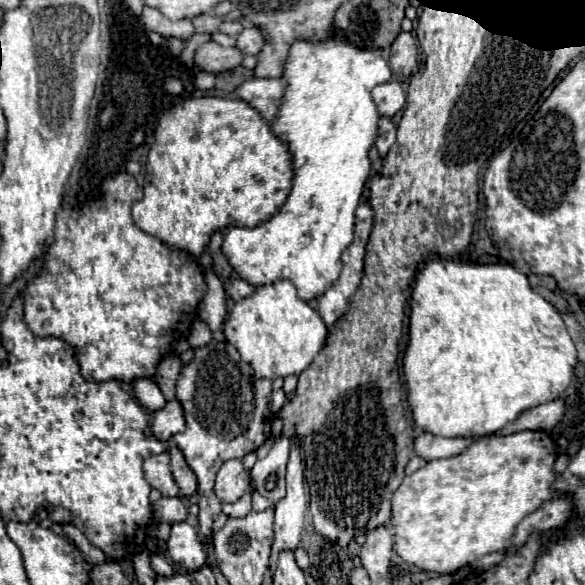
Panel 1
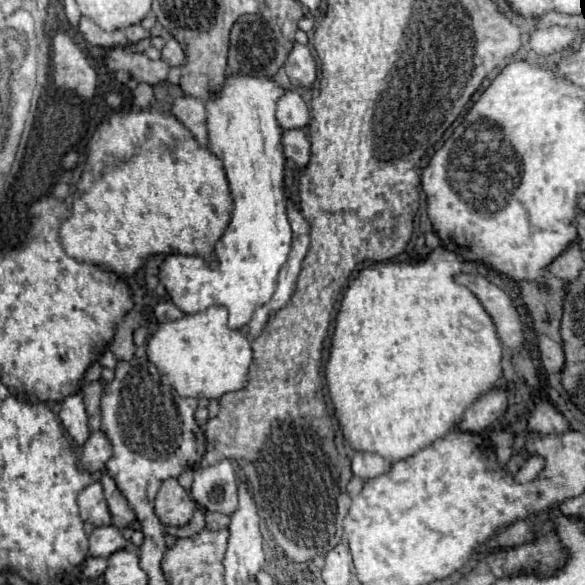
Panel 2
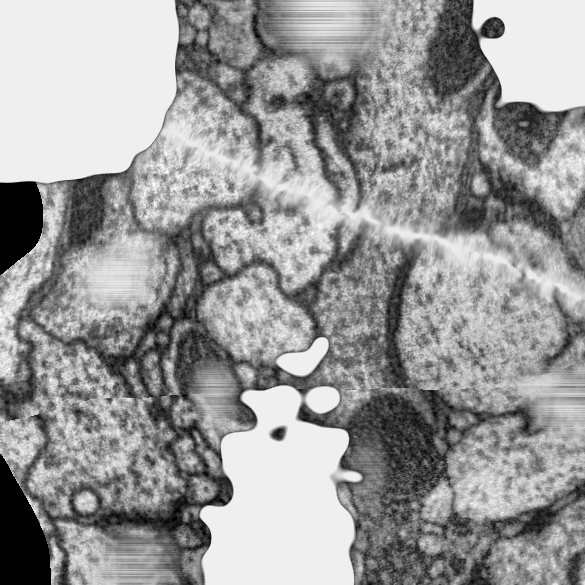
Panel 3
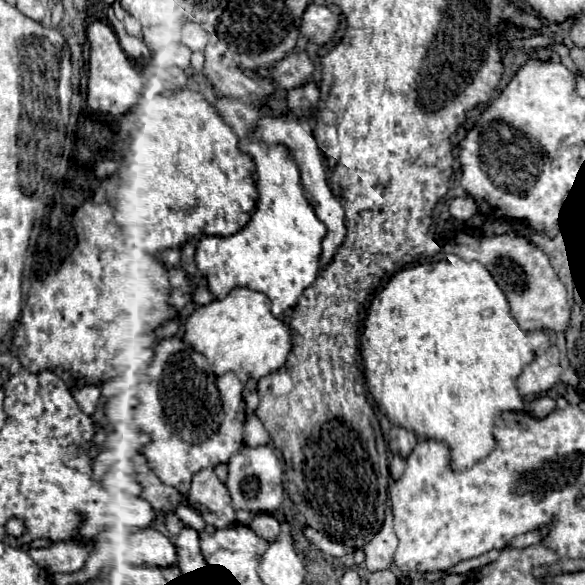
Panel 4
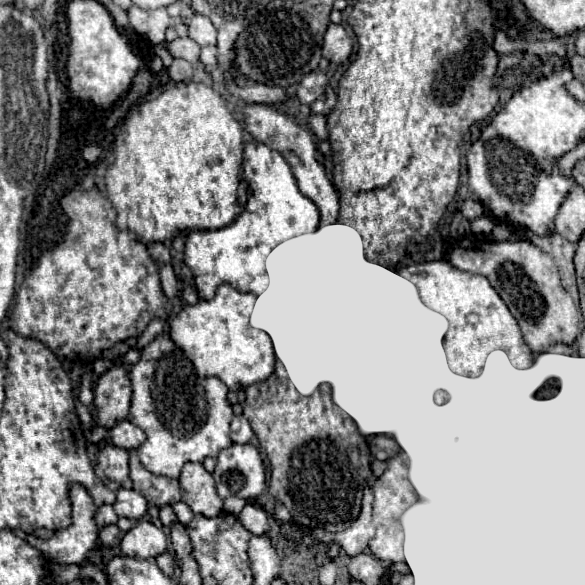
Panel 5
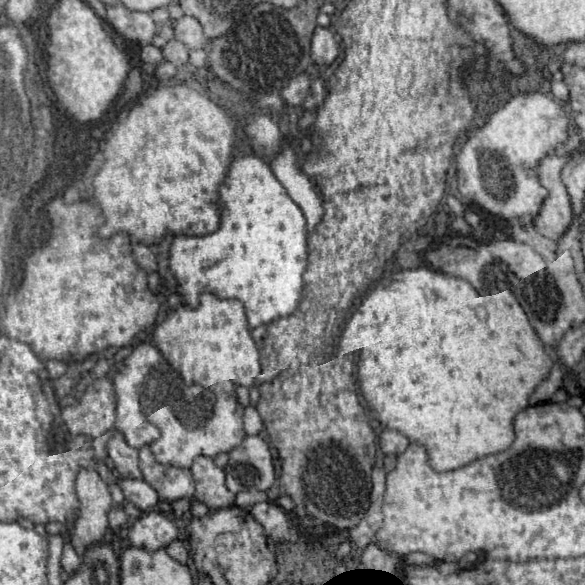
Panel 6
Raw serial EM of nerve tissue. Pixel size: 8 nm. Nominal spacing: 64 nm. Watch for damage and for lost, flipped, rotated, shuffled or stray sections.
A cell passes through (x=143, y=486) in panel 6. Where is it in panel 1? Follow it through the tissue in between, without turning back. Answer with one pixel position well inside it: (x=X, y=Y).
(x=168, y=510)

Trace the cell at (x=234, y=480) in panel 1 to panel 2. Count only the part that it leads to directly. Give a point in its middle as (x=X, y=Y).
(x=173, y=506)

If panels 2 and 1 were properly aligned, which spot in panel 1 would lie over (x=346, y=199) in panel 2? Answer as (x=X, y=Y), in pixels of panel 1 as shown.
(x=416, y=188)

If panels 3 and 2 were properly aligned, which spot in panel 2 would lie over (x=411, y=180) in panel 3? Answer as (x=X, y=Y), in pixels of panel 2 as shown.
(x=356, y=221)

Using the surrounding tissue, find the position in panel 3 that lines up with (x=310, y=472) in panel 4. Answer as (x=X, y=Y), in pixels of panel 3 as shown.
(x=359, y=441)

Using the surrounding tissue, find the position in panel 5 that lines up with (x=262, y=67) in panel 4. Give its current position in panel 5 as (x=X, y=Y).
(x=290, y=85)

